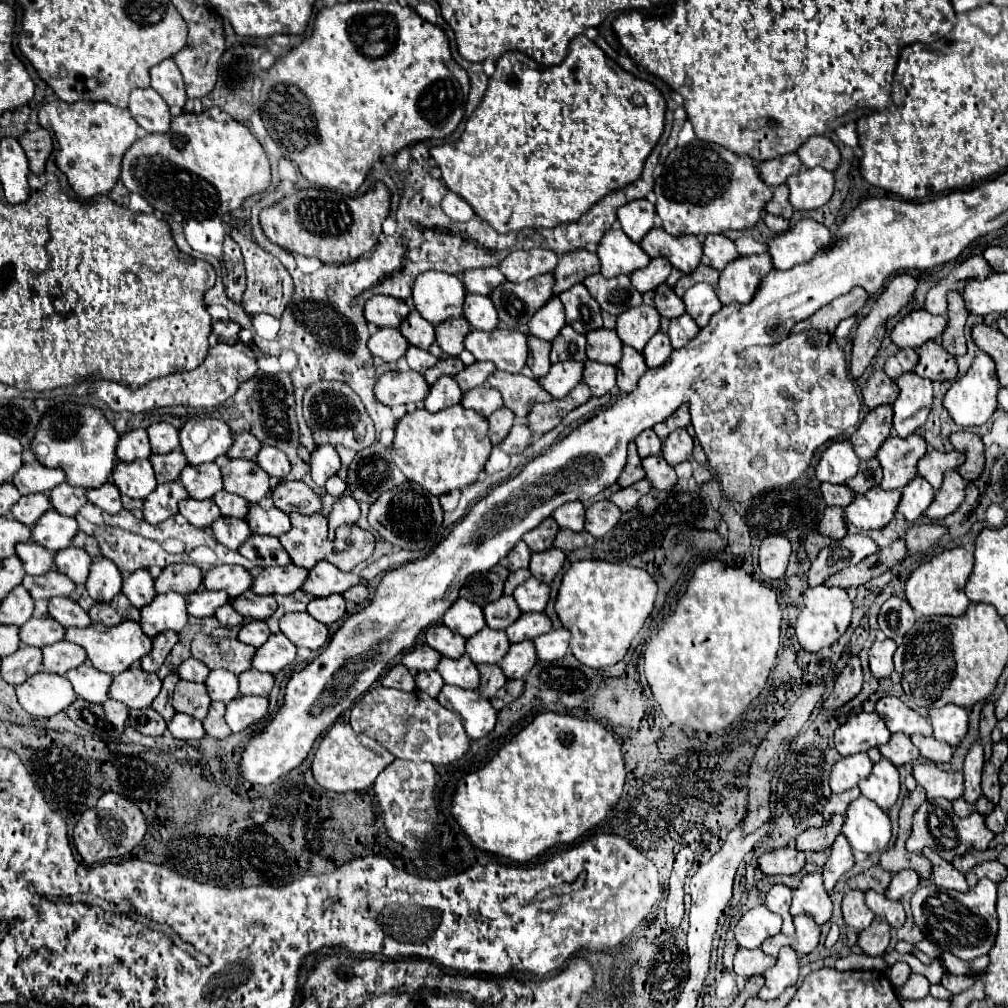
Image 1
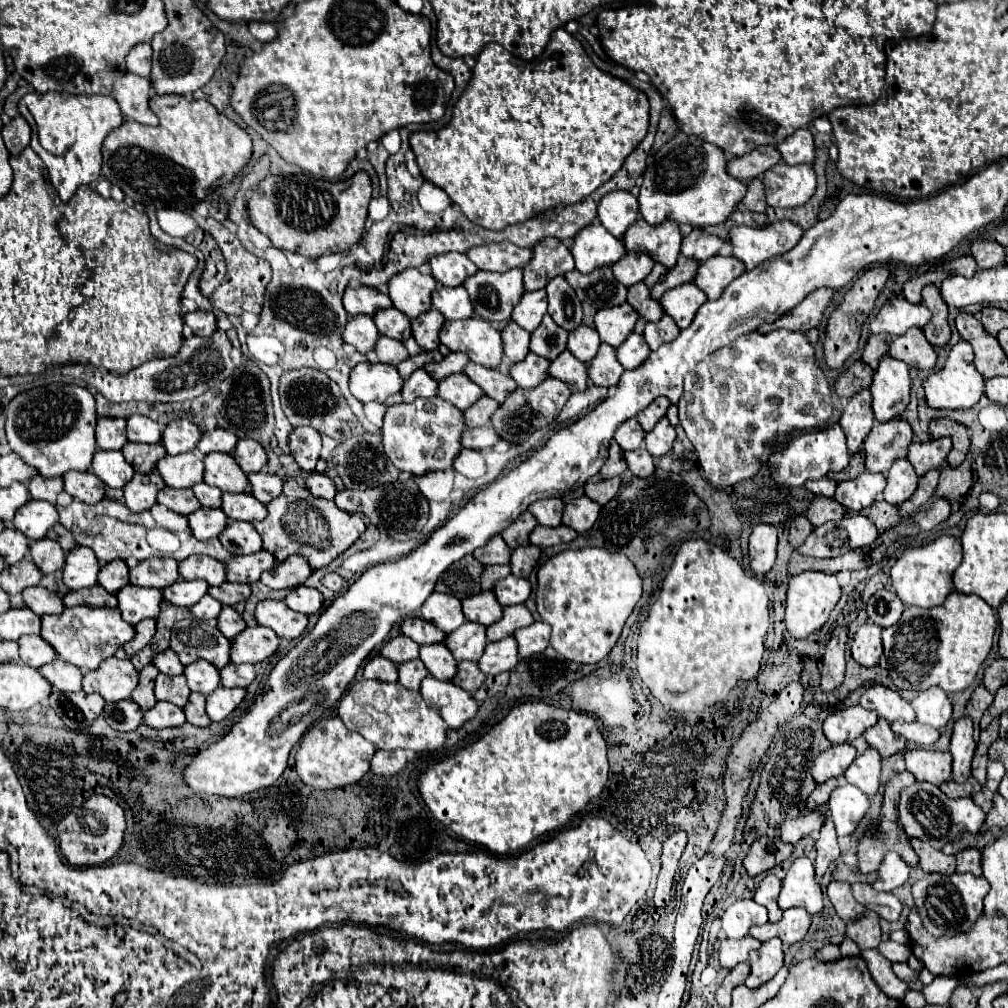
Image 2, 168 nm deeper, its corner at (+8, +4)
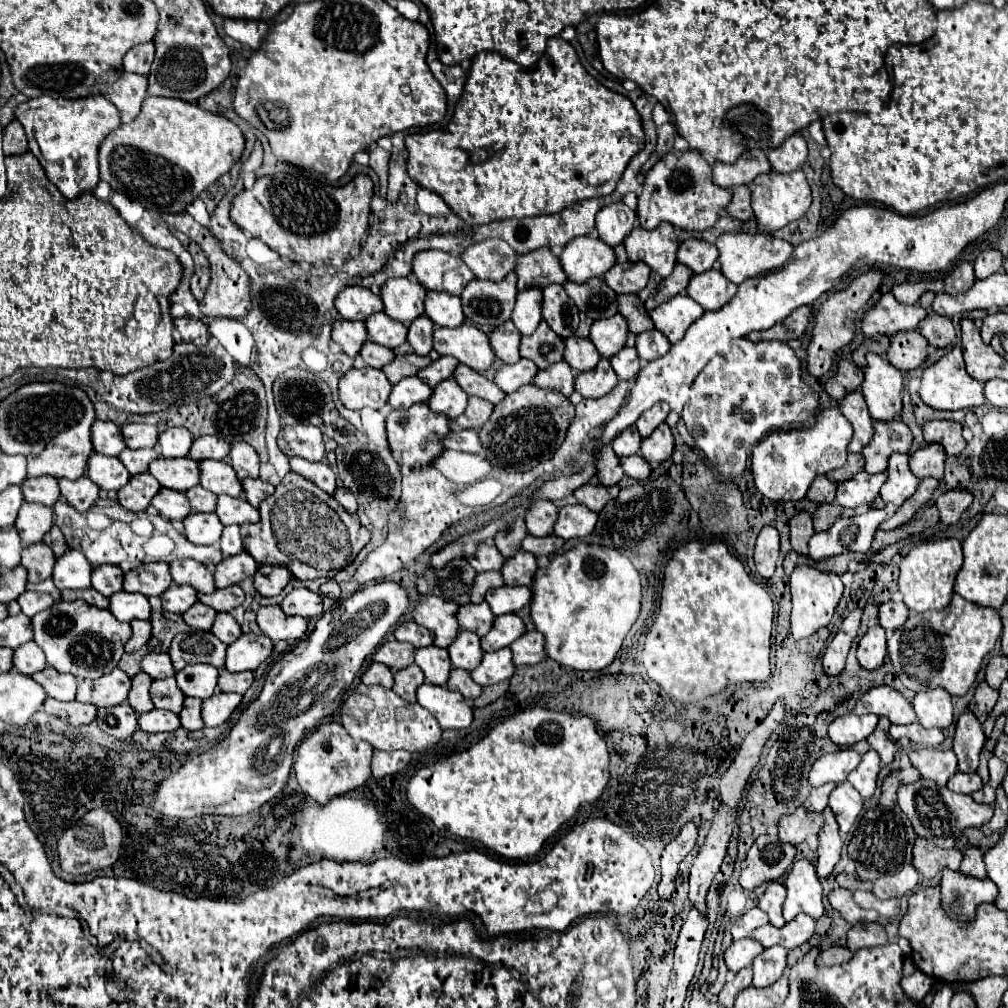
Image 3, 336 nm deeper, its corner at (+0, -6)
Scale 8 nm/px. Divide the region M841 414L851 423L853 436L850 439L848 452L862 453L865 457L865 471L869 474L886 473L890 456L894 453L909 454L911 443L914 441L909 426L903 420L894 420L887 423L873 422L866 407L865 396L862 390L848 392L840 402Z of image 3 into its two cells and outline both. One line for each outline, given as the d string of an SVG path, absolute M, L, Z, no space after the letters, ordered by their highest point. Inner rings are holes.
M862 390L848 392L840 402L841 414L851 423L853 436L850 439L848 452L862 453L874 434L874 422L866 407Z
M894 420L887 423L874 422L873 438L869 444L863 448L863 457L865 457L865 471L869 474L886 473L890 456L894 453L909 454L911 443L914 437L909 426L903 423L903 420Z

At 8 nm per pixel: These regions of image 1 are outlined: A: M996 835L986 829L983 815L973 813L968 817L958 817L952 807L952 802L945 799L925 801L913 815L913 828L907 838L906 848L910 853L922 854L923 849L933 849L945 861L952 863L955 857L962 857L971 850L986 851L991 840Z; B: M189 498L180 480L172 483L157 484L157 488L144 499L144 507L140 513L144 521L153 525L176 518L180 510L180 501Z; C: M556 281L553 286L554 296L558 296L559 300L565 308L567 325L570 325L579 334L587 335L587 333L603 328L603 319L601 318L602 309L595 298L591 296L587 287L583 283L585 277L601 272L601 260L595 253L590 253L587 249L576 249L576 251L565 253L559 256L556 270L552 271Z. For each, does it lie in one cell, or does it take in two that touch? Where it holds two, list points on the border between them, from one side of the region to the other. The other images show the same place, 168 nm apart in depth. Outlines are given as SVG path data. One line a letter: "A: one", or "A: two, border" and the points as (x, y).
A: one
B: one
C: two, border (582, 283), (578, 282), (557, 295)

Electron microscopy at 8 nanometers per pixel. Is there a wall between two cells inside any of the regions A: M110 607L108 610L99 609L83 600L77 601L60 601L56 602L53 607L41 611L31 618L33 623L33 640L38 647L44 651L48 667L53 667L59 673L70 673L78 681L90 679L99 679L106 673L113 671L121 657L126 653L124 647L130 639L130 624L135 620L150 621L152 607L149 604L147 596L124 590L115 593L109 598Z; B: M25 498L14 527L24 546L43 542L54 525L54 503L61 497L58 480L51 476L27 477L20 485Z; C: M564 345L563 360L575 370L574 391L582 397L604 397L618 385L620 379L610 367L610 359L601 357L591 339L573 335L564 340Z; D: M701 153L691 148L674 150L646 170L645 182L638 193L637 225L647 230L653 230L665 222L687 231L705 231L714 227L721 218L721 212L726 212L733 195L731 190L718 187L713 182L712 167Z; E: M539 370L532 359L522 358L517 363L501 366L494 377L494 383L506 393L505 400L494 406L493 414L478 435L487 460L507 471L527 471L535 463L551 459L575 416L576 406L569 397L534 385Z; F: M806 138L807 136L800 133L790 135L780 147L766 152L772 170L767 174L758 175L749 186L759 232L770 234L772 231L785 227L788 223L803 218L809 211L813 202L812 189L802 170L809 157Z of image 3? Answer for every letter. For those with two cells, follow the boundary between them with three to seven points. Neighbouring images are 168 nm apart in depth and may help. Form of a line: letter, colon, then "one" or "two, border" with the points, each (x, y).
A: two, border (107, 610), (118, 620), (129, 624)
B: two, border (25, 501), (40, 502), (51, 508)
C: two, border (601, 357), (594, 367), (576, 374)
D: one
E: two, border (533, 384), (524, 384), (511, 393), (506, 394)
F: two, border (772, 170), (774, 169), (779, 172), (801, 170)

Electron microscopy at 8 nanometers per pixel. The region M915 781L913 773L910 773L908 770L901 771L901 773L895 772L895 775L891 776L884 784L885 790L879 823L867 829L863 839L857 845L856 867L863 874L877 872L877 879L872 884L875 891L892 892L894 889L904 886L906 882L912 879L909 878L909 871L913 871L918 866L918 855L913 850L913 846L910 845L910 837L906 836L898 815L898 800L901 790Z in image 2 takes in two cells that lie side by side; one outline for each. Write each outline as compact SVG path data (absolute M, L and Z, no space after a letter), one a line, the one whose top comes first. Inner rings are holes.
M905 770L901 771L901 773L895 772L895 775L892 775L884 784L885 790L883 795L883 804L881 805L881 815L879 815L879 823L874 827L867 829L863 835L863 839L861 839L857 845L856 867L860 873L869 874L871 872L876 872L883 862L883 858L889 852L897 853L905 863L913 868L917 868L918 855L913 850L913 846L910 845L910 837L906 836L898 815L898 800L900 798L901 790L905 786L913 784L915 781L916 779L913 776L913 773Z
M889 852L876 871L877 879L873 882L872 887L875 891L892 892L894 889L904 886L906 882L911 881L909 871L913 871L913 869L897 853Z

